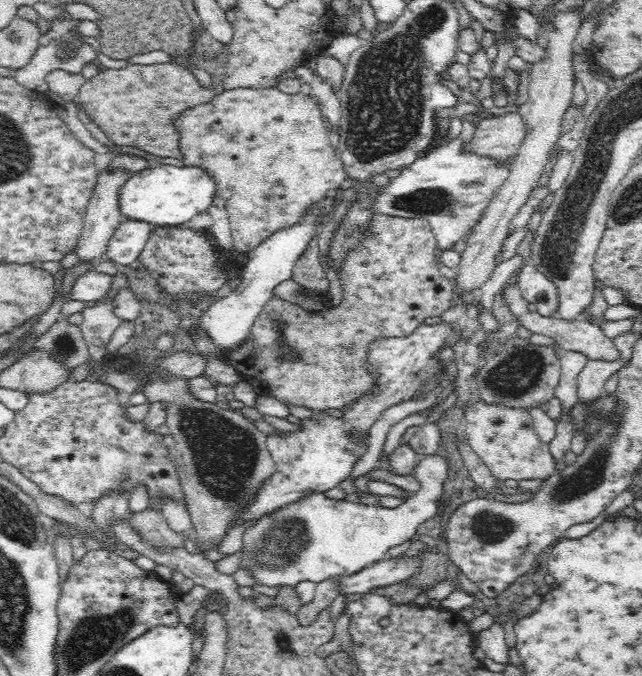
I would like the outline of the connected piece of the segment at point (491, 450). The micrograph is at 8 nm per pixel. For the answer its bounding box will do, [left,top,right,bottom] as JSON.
[461,403,560,484]

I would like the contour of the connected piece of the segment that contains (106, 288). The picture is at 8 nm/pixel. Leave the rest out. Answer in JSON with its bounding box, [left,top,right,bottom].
[70,269,112,302]

